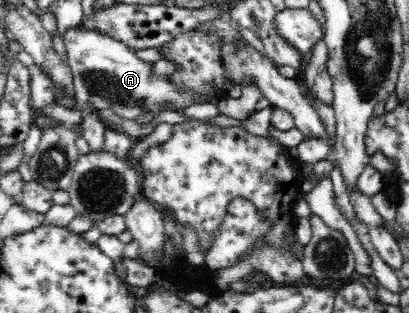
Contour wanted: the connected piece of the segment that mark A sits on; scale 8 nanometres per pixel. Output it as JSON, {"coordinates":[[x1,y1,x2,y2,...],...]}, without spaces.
{"coordinates":[[88,27,67,29,61,34,65,56,74,76,74,89,79,101,87,100,95,108,111,108,123,118,133,120,145,110,157,108,161,102,172,102,176,106,203,103,199,93,189,93,169,83,165,77,153,75,152,64,142,62,135,56,134,49,124,42,103,35]]}

